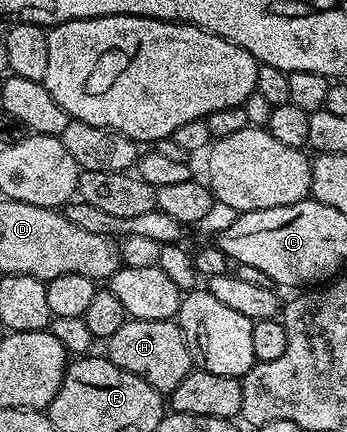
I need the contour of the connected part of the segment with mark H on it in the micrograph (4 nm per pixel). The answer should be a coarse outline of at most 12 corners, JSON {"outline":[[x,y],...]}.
{"outline":[[129,319],[106,339],[122,371],[171,394],[194,362],[179,324]]}

